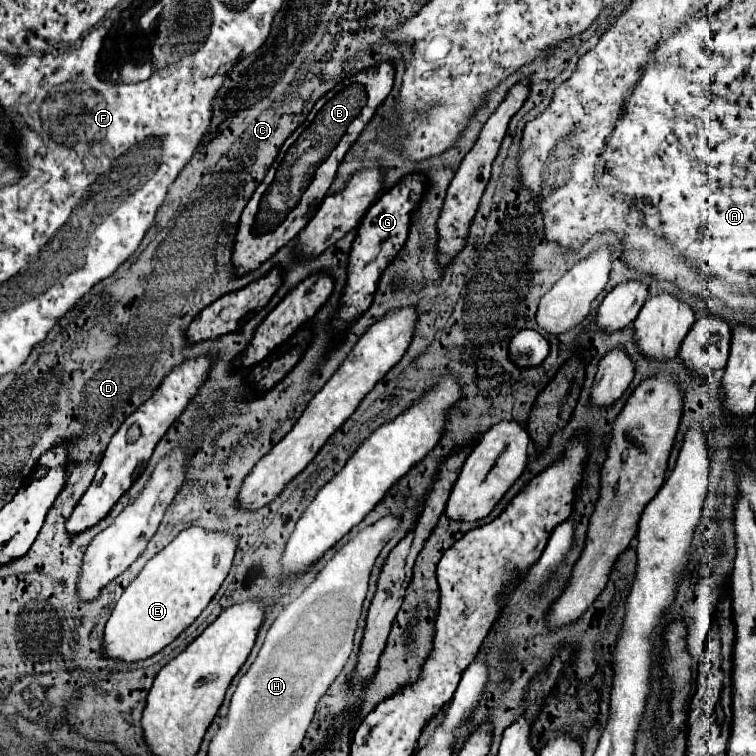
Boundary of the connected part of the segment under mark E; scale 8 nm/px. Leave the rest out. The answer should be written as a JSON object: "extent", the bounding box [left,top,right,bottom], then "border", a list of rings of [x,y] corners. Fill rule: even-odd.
{"extent":[102,526,236,662],"border":[[[198,526],[182,530],[124,590],[106,624],[102,656],[114,662],[138,662],[174,642],[210,604],[228,576],[234,552],[236,538],[228,532],[208,532]]]}

